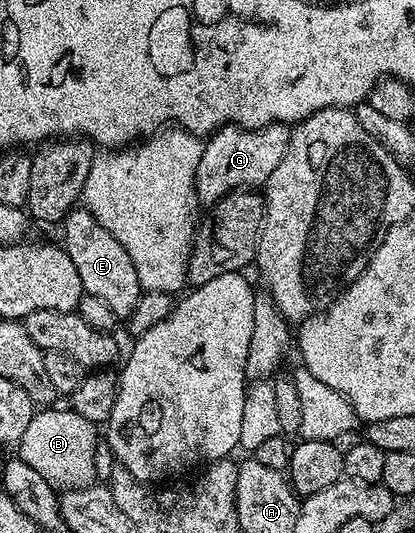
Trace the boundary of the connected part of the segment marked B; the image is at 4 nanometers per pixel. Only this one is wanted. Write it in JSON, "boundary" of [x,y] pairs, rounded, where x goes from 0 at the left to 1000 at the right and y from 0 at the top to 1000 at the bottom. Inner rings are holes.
{"boundary":[[[113,765],[82,775],[41,827],[43,857],[80,882],[92,882],[130,914],[152,919],[217,914],[231,902],[236,801],[171,765],[133,767]]]}

